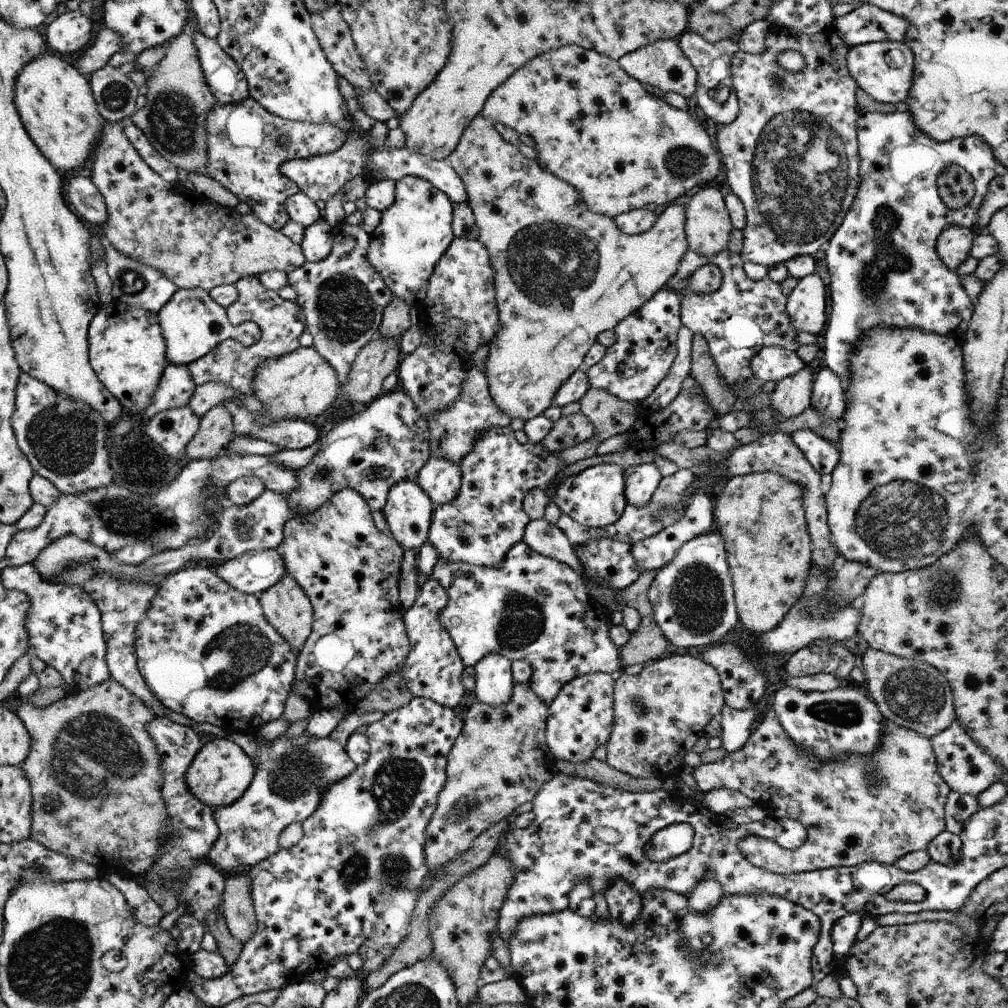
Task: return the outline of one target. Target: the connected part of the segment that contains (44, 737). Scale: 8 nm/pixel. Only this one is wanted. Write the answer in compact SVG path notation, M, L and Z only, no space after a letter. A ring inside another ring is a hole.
M111 676L109 679L104 680L103 683L96 684L86 690L76 690L73 694L66 694L64 698L45 707L37 707L30 701L17 697L13 710L26 724L33 740L27 760L20 766L31 783L31 795L34 799L31 814L31 839L38 844L42 843L47 849L55 853L71 859L81 860L96 867L102 877L107 876L108 872L116 872L117 875L135 879L144 871L150 869L155 864L161 849L171 838L169 833L171 818L167 811L167 802L160 792L163 790L163 756L159 753L155 740L147 730L148 724L156 718L152 710L135 694L132 694L127 687L122 686L120 682L115 682ZM110 858L116 860L116 868L104 868L106 860L110 860Z

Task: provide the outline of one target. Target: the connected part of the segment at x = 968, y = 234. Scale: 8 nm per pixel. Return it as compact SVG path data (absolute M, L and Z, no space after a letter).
M952 225L943 230L937 240L937 253L948 270L956 272L958 266L970 254L973 245L974 232Z

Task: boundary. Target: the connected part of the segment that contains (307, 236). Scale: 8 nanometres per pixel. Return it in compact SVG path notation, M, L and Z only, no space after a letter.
M324 219L305 228L300 245L303 247L303 253L308 262L323 261L331 253L333 247L332 229Z

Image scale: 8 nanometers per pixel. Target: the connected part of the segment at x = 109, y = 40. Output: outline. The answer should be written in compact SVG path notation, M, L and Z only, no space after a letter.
M101 29L88 48L84 48L78 58L72 59L72 66L80 74L88 76L109 64L109 58L116 52L123 50L121 36L109 29Z

